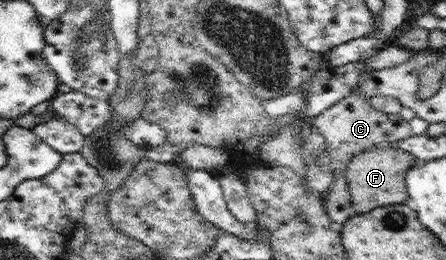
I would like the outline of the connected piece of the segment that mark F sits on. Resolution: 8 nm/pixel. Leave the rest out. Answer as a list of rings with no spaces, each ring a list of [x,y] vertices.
[[[378,146],[365,150],[352,158],[346,169],[346,178],[349,184],[351,203],[357,213],[367,213],[375,207],[406,203],[409,199],[405,176],[414,164],[415,157],[408,151],[393,146]]]

